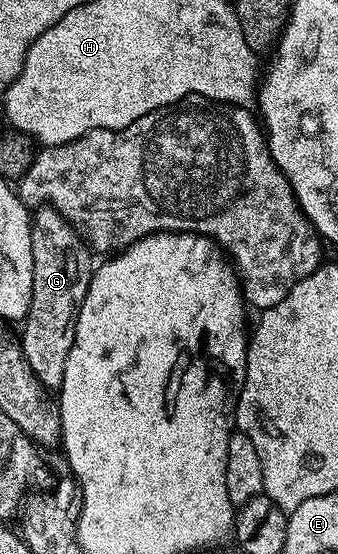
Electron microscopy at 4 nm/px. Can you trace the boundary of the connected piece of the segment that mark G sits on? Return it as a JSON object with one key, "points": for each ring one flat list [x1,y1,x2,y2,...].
{"points":[[40,207,31,214,32,229,30,230,30,247,32,248,32,294,30,295,30,307,28,314,22,322,24,330,20,333,18,348,24,354,24,361,35,375,37,383,45,390,59,390,62,383,62,375,66,369,66,355,70,355,70,347,74,341,76,330,76,313,84,302,84,296,88,290,88,282,92,280,94,261,91,261,90,250,85,238,81,237,69,221,61,217,57,209]]}

